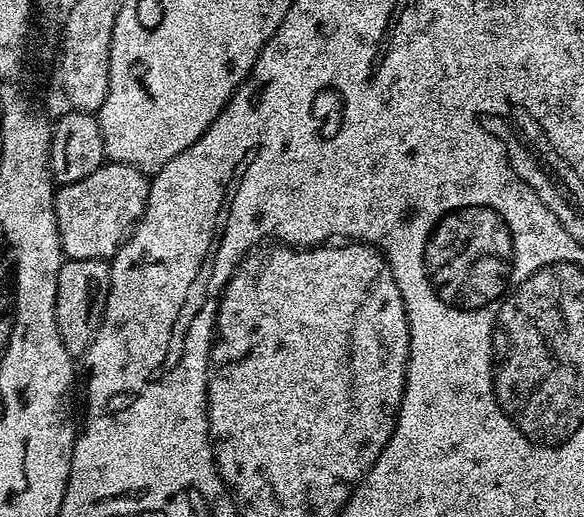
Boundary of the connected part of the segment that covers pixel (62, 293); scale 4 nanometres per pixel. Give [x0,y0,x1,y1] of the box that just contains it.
[56,259,112,357]

